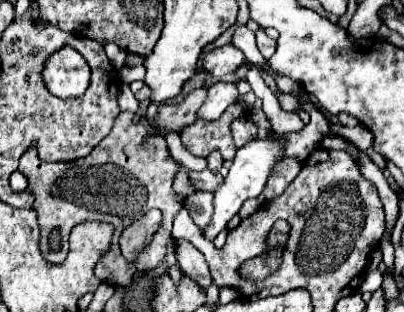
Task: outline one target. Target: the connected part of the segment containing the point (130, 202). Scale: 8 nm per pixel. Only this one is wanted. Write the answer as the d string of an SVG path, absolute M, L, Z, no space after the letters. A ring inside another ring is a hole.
M120 111L112 131L84 159L76 159L72 163L42 163L34 147L22 155L18 171L26 175L26 191L34 195L32 209L38 213L40 251L50 263L66 261L68 235L80 221L110 221L120 235L128 225L144 217L150 209L160 209L164 213L166 225L166 221L170 223L184 207L182 199L172 189L178 163L170 157L164 139L150 139L150 143L142 147L142 139L146 139L146 127L150 127L148 119L134 123L134 115L130 111ZM56 227L62 231L62 247L58 253L50 251L48 247L48 233Z

